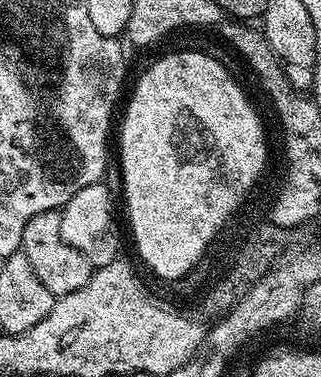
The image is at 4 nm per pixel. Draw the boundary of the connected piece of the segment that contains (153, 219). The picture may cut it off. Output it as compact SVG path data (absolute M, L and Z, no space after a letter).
M184 49L181 53L168 53L157 56L153 65L149 65L144 73L131 86L132 98L124 109L124 122L120 125L120 157L118 168L122 174L122 190L124 201L128 204L128 225L132 228L132 241L136 244L135 252L139 257L147 257L150 264L160 274L179 274L182 267L190 265L190 259L195 259L199 248L204 247L206 235L214 232L214 227L220 225L220 220L228 217L228 212L235 209L238 195L246 192L247 185L260 183L264 171L264 129L260 126L260 117L252 110L244 89L228 74L228 69L216 57L208 53L195 53L192 49Z

